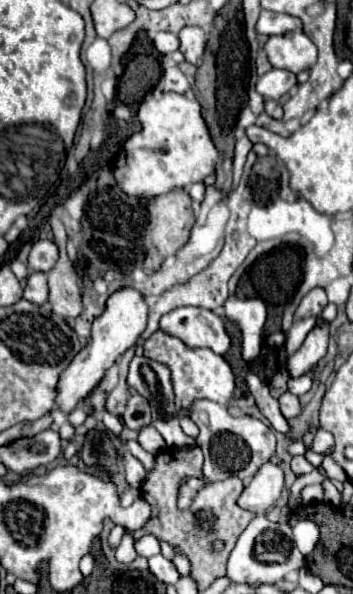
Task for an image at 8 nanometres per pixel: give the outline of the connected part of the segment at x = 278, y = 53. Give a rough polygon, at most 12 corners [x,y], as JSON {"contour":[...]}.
{"contour":[[298,29],[264,43],[276,69],[300,73],[316,45]]}

